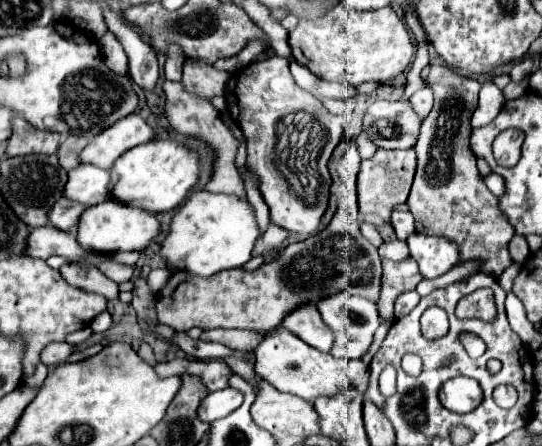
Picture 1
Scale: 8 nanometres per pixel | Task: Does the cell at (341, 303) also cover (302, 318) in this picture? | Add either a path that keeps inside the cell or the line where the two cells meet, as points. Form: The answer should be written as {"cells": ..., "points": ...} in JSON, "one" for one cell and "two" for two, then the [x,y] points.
{"cells":"two","points":[[316,305],[323,321],[336,335],[330,353]]}

